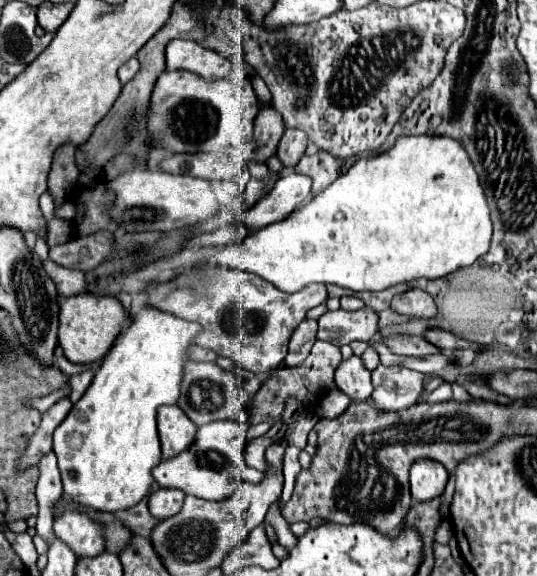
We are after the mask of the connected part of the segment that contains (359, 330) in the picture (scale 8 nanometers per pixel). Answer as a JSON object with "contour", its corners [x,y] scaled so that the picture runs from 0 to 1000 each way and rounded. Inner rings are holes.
{"contour":[[[689,533],[667,540],[611,540],[592,554],[592,589],[618,599],[689,592],[704,578],[704,543]]]}

